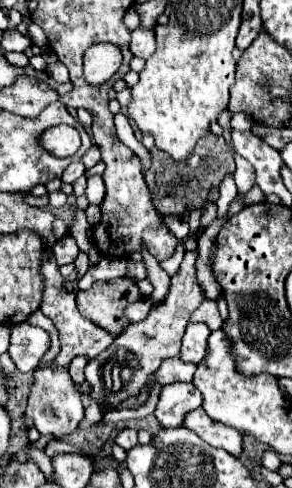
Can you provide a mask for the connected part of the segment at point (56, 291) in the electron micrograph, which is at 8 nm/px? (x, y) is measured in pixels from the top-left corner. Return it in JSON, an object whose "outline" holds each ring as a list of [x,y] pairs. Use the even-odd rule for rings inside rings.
{"outline":[[[51,250],[45,251],[43,256],[43,277],[45,277],[45,295],[43,295],[43,303],[41,303],[41,311],[53,319],[55,327],[59,329],[59,339],[61,339],[61,353],[57,355],[57,363],[63,363],[63,367],[67,363],[71,363],[73,357],[77,355],[85,355],[89,359],[97,357],[101,351],[105,351],[111,343],[113,343],[113,337],[111,333],[103,331],[101,327],[97,327],[95,323],[87,321],[79,309],[77,309],[77,301],[75,301],[75,293],[69,293],[65,291],[63,287],[63,277],[59,273],[59,267]]]}

